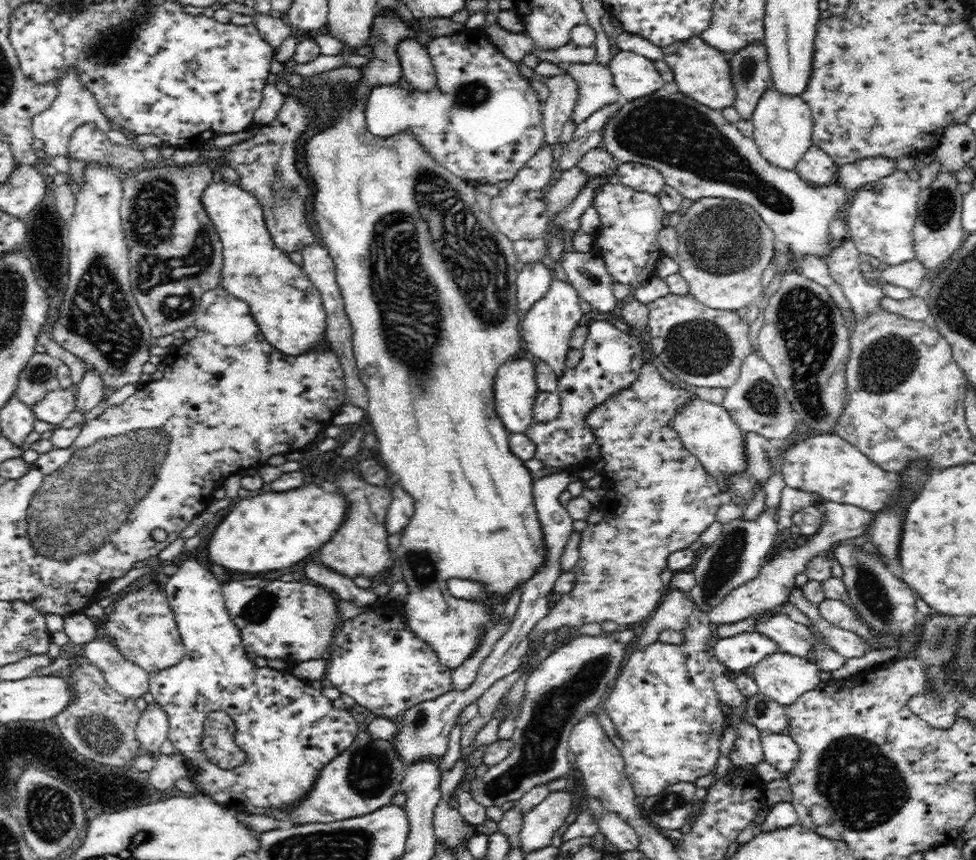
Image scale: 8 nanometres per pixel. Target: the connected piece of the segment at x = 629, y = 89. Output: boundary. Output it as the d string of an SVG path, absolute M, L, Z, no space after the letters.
M619 51L607 66L618 92L627 101L654 93L665 83L653 60L630 51Z

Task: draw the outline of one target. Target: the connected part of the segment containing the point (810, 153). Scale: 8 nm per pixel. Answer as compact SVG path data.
M812 146L798 162L795 172L810 185L824 186L837 182L839 166L826 154Z

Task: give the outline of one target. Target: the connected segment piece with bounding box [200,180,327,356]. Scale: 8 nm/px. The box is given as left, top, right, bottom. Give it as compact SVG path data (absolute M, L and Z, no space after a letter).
M211 183L204 190L202 205L212 219L223 245L220 286L248 303L252 317L265 339L280 353L300 356L318 350L327 340L326 309L320 291L301 265L291 261L272 241L262 205L236 183Z

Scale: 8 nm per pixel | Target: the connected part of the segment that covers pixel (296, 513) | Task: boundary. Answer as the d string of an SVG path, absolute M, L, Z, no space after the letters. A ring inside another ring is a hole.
M306 484L288 492L266 492L254 498L246 497L246 500L240 500L231 508L230 514L215 528L214 536L210 538L208 558L232 572L238 570L242 574L280 570L308 558L308 554L320 550L320 546L332 538L348 514L348 502L340 492L322 492L322 488L316 484Z

